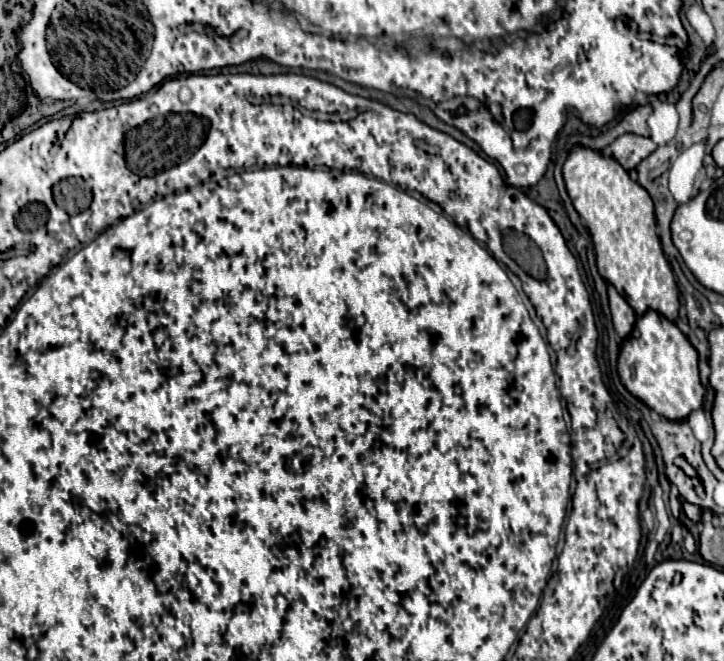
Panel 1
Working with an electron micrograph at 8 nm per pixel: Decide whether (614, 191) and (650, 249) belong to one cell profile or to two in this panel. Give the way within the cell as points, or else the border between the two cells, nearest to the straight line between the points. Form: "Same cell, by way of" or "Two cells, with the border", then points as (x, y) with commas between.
Same cell, by way of (628, 210)

